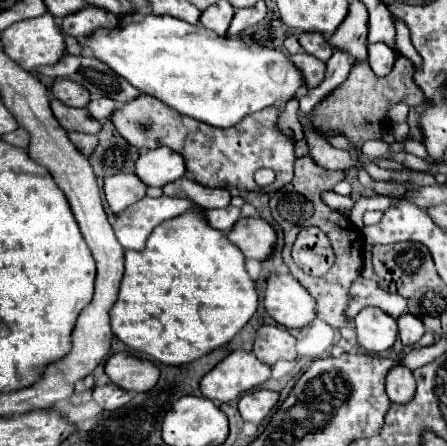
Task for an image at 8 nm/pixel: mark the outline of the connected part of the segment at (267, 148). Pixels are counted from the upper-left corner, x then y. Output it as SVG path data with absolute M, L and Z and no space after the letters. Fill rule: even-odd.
M142 93L116 109L110 119L116 131L138 149L170 147L172 151L180 153L184 157L186 171L190 171L194 181L202 183L204 187L238 187L248 191L274 193L292 181L296 161L292 139L278 129L278 117L282 111L282 105L272 105L264 111L258 111L256 115L246 115L234 127L220 129L208 127L208 123L200 123L196 119L188 119L166 103L160 103L160 99ZM260 167L268 167L276 173L276 181L270 187L262 189L256 185L254 171Z

